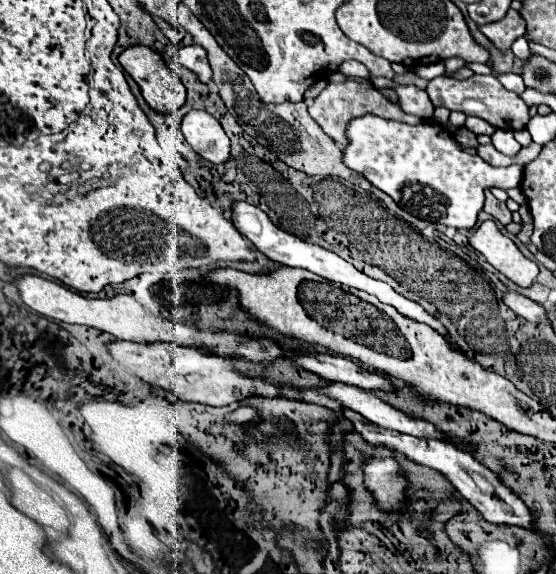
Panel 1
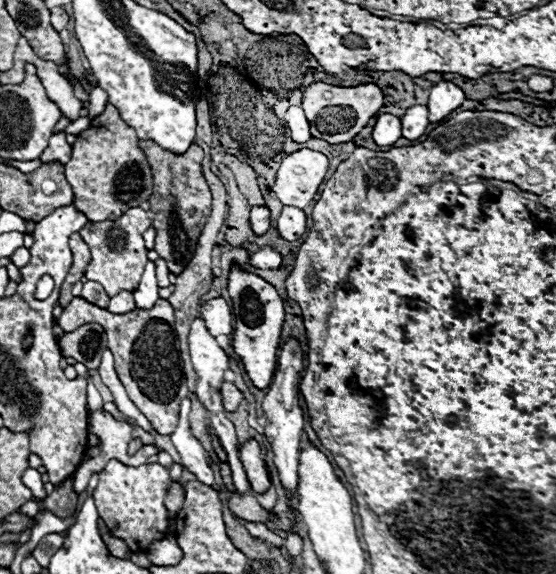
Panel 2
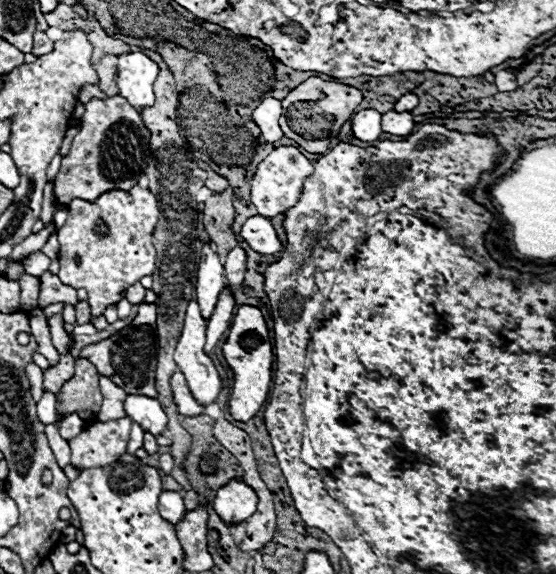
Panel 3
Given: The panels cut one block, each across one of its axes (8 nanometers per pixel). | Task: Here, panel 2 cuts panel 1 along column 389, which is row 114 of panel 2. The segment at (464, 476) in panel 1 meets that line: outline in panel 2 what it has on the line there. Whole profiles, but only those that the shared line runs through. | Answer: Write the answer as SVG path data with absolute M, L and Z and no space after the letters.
M438 82L430 88L428 104L430 106L430 122L440 122L444 120L450 112L454 112L462 102L466 100L464 92L454 86L452 82Z

